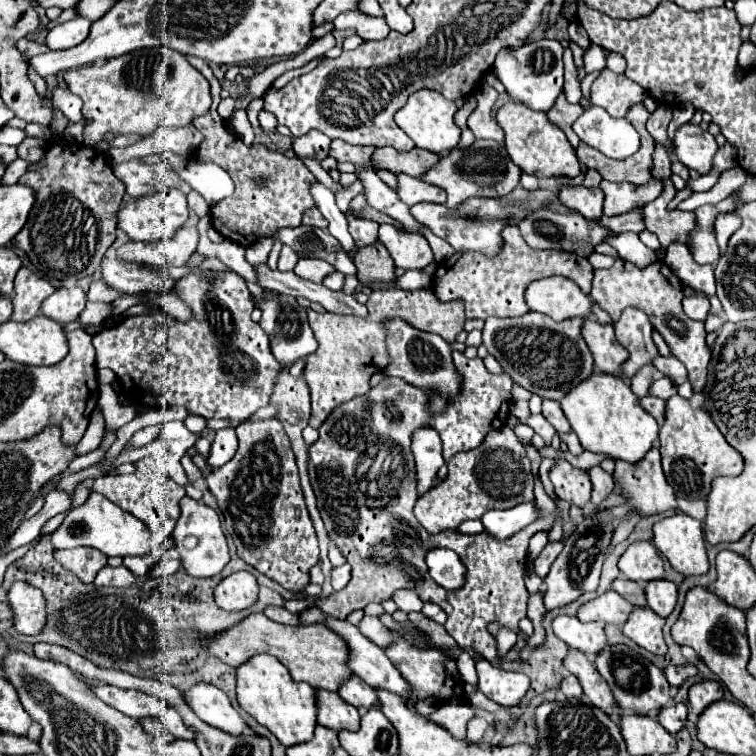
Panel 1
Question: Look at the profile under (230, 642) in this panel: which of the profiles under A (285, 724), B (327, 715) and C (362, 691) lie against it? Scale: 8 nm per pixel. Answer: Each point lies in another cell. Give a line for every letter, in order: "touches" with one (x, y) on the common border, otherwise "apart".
A: touches (282, 664)
B: touches (327, 690)
C: touches (343, 682)

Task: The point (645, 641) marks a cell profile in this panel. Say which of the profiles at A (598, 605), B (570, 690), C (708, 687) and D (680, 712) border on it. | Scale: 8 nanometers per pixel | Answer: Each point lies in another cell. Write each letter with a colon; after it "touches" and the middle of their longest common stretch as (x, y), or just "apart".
A: touches (628, 616)
B: apart
C: apart
D: apart

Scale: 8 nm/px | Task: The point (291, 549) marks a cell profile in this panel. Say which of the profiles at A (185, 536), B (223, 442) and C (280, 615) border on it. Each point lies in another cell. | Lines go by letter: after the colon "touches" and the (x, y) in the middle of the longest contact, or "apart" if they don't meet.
A: touches (222, 525)
B: touches (234, 453)
C: apart

